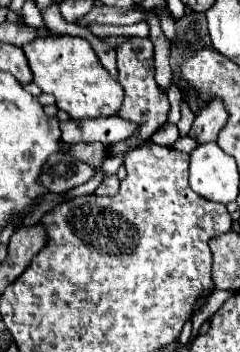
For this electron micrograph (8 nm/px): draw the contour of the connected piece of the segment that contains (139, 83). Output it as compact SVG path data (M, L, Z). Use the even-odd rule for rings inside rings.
M127 37L123 43L117 45L117 67L119 67L119 83L125 91L125 99L123 105L119 109L119 117L127 119L127 121L135 121L141 125L141 129L129 137L123 143L115 143L109 147L109 155L117 155L127 151L133 145L143 143L145 139L149 139L167 119L167 111L169 111L169 101L165 91L159 89L157 81L155 81L155 65L153 65L153 43L149 37L141 39L141 37Z

